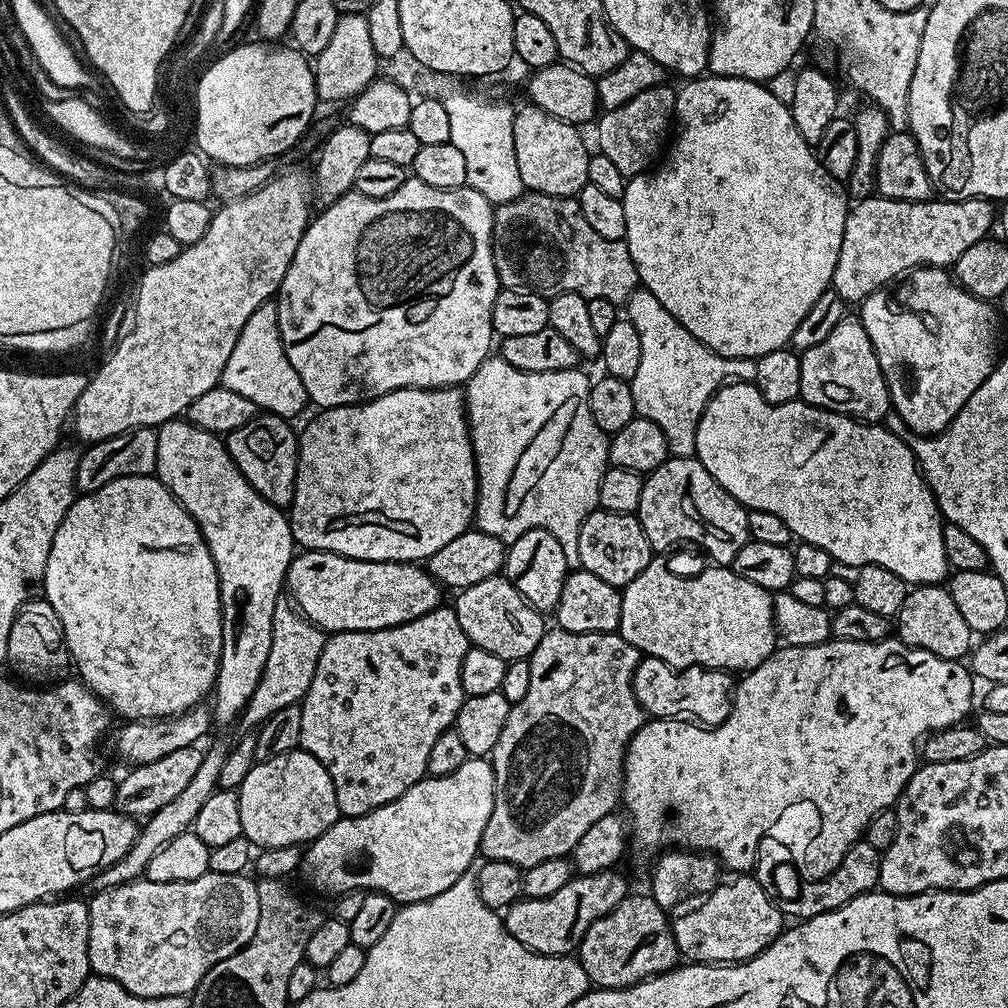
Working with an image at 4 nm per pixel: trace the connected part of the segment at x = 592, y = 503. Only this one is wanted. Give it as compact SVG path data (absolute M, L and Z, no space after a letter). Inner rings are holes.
M499 354L489 355L474 370L466 385L468 432L472 435L472 452L476 456L475 527L505 542L517 540L526 530L550 530L562 542L569 569L580 568L578 530L590 513L597 511L598 490L610 465L609 437L590 414L588 389L590 379L579 367L557 372L534 374L510 366Z

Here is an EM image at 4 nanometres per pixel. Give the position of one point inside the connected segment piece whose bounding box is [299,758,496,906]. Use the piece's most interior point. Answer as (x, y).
(412, 849)

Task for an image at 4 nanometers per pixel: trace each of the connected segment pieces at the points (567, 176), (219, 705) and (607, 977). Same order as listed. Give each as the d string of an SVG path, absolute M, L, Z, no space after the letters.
M527 107L519 109L514 118L514 158L518 158L518 174L522 174L525 189L551 196L576 196L588 183L590 149L580 137L581 129L546 114L546 110Z
M187 418L168 420L159 425L156 437L158 462L154 475L171 490L176 501L194 518L210 550L210 558L214 558L214 566L218 570L222 654L214 689L216 705L211 705L210 711L217 725L235 725L250 698L254 698L258 682L262 682L262 670L266 670L270 638L274 634L274 606L285 591L288 568L292 565L294 555L292 526L281 509L262 498L262 494L258 494L258 490L246 482L242 470L238 470L234 458L230 458L227 443L221 437L194 426Z
M629 894L610 910L610 914L598 918L590 930L586 930L578 949L578 959L582 970L586 970L589 985L629 988L677 967L681 954L672 933L669 913L664 912L650 894Z

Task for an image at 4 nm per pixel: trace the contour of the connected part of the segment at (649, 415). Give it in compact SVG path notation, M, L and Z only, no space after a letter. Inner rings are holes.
M637 287L626 301L626 319L642 338L642 363L638 374L630 381L637 416L646 418L666 434L668 451L672 456L696 454L698 422L712 400L712 395L728 384L751 384L756 379L756 362L746 358L726 358L710 350L686 326L682 326L650 294L646 287Z

